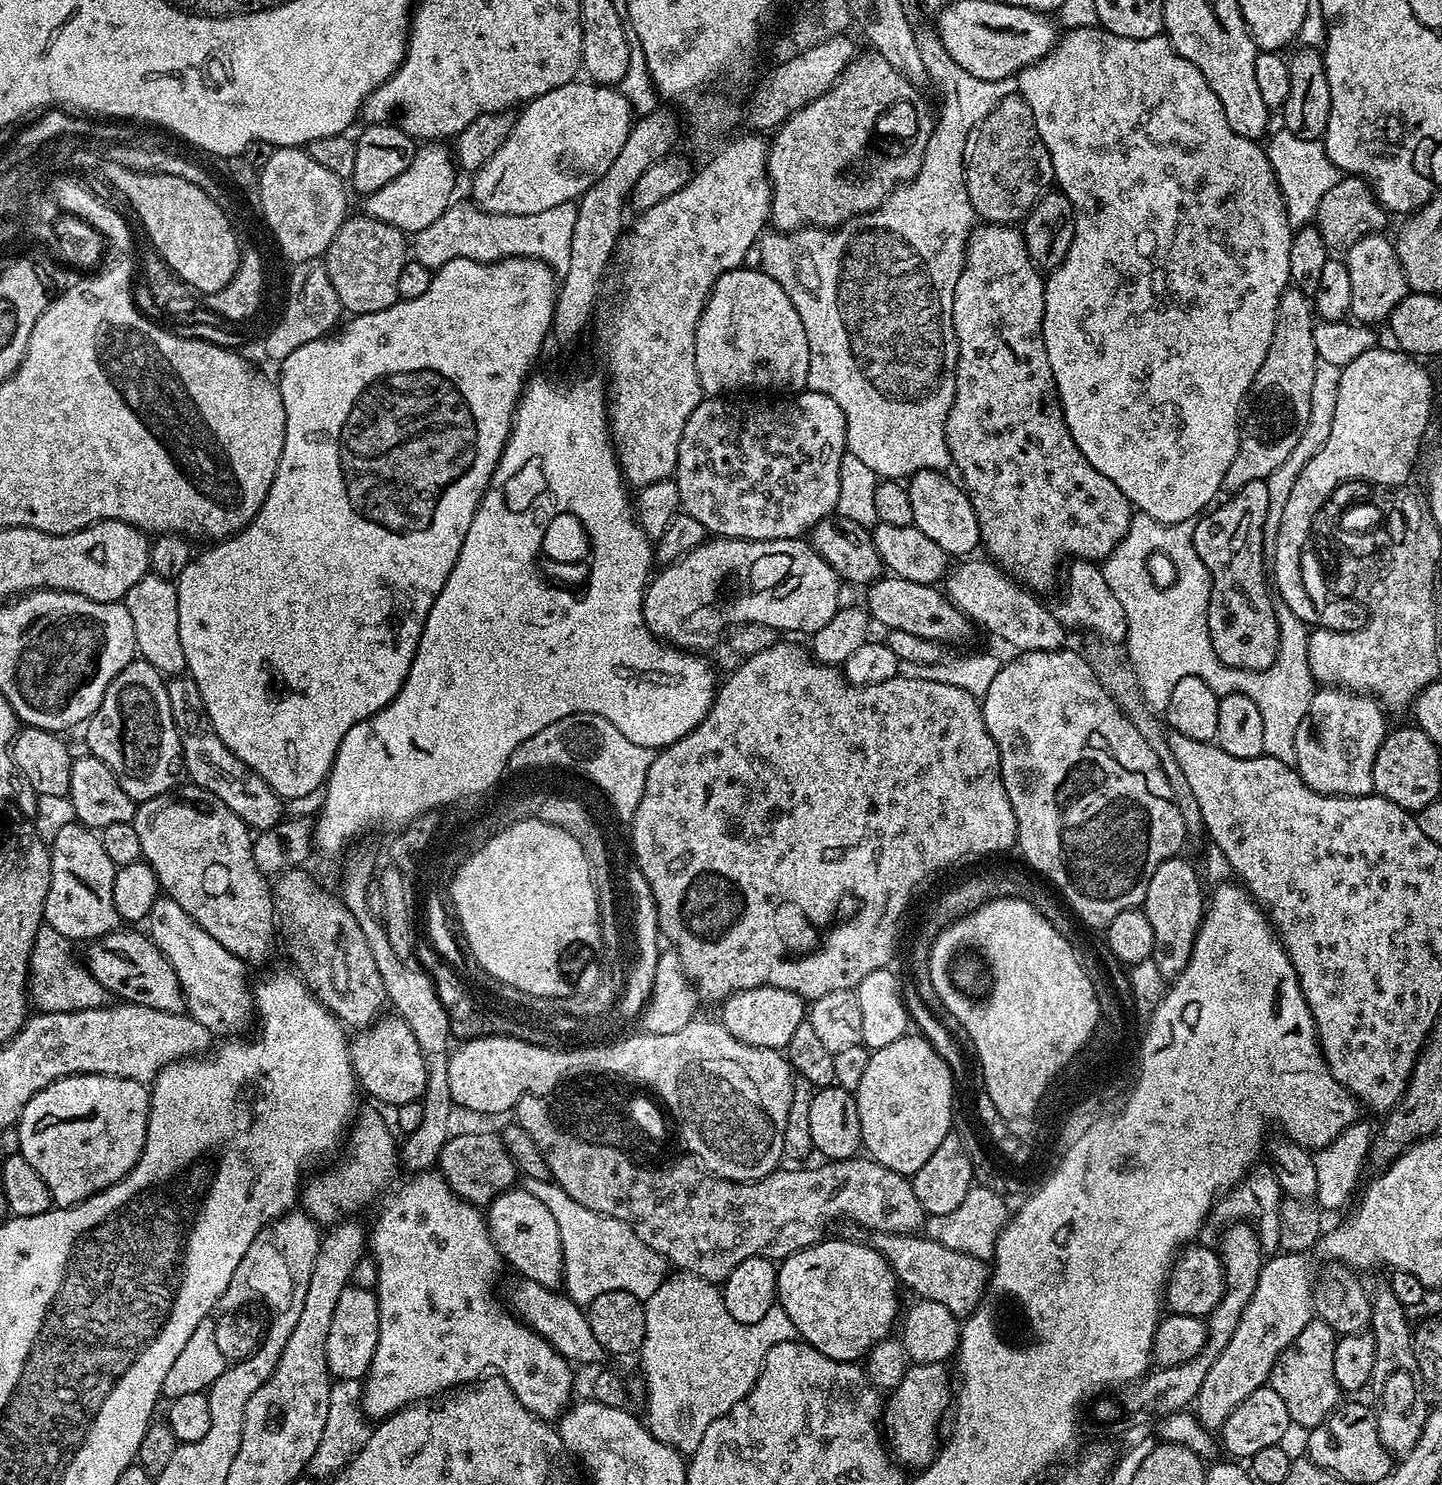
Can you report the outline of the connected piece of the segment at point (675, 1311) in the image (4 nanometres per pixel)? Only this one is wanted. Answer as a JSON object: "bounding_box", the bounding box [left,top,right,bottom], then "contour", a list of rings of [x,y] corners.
{"bounding_box":[638,1270,797,1458],"contour":[[[683,1270],[675,1274],[643,1301],[646,1334],[638,1361],[648,1399],[646,1423],[650,1434],[690,1458],[698,1450],[706,1426],[750,1394],[766,1354],[778,1342],[797,1339],[797,1334],[786,1310],[778,1306],[766,1310],[758,1322],[743,1324],[726,1310],[724,1293],[713,1281]]]}

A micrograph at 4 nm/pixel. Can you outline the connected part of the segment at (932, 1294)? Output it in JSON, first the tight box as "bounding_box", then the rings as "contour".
{"bounding_box":[870,1232,990,1318],"contour":[[[874,1232],[871,1233],[870,1243],[875,1252],[886,1258],[897,1281],[903,1287],[905,1284],[913,1292],[913,1297],[938,1302],[957,1318],[967,1318],[977,1311],[981,1307],[980,1299],[984,1291],[989,1291],[990,1268],[985,1261],[950,1250],[950,1246],[942,1246],[942,1242],[934,1242],[926,1235]]]}

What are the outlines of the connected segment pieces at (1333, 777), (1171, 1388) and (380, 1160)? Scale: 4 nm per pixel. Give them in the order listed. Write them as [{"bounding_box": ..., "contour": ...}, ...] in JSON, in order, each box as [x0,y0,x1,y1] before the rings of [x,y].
[{"bounding_box":[1294,686,1390,796],"contour":[[[1324,686],[1312,693],[1312,701],[1306,710],[1306,718],[1298,722],[1298,734],[1294,734],[1294,765],[1302,782],[1310,790],[1318,790],[1327,796],[1371,796],[1374,786],[1374,758],[1390,731],[1384,721],[1385,709],[1379,700],[1353,692],[1346,688]]]},{"bounding_box":[1118,1222,1262,1417],"contour":[[[1232,1222],[1232,1225],[1224,1232],[1224,1237],[1220,1240],[1218,1255],[1220,1261],[1224,1263],[1224,1293],[1214,1306],[1212,1313],[1206,1318],[1208,1325],[1208,1337],[1204,1347],[1194,1358],[1178,1366],[1156,1368],[1146,1375],[1125,1385],[1122,1389],[1122,1396],[1118,1398],[1121,1409],[1127,1413],[1134,1412],[1156,1412],[1159,1417],[1166,1413],[1176,1413],[1187,1409],[1194,1401],[1201,1389],[1203,1379],[1206,1378],[1207,1371],[1217,1361],[1222,1350],[1226,1350],[1226,1342],[1234,1338],[1234,1330],[1238,1330],[1238,1322],[1242,1318],[1242,1310],[1250,1302],[1254,1294],[1254,1286],[1258,1286],[1258,1274],[1262,1263],[1262,1247],[1256,1235],[1255,1227],[1248,1222]]]},{"bounding_box":[302,1111,398,1226],"contour":[[[361,1111],[355,1117],[354,1127],[346,1140],[348,1160],[337,1168],[320,1172],[302,1188],[302,1208],[317,1224],[332,1226],[341,1219],[343,1208],[351,1204],[368,1204],[379,1192],[384,1192],[392,1184],[398,1169],[398,1140],[392,1137],[393,1129],[376,1112]]]}]

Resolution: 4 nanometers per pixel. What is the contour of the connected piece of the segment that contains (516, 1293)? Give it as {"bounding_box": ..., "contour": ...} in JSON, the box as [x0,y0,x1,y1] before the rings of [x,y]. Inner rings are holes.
{"bounding_box":[507,1279,605,1365],"contour":[[[521,1279],[508,1292],[507,1303],[510,1305],[512,1315],[519,1316],[529,1328],[544,1336],[558,1354],[562,1354],[573,1365],[596,1364],[600,1359],[605,1359],[604,1347],[594,1338],[594,1330],[590,1330],[588,1313],[581,1305],[578,1305],[565,1295],[563,1291],[553,1290],[538,1282]]]}

